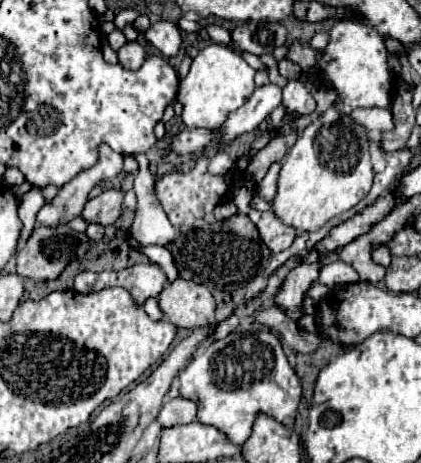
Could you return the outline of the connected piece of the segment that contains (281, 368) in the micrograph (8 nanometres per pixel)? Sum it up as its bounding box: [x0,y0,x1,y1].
[179,332,301,446]

